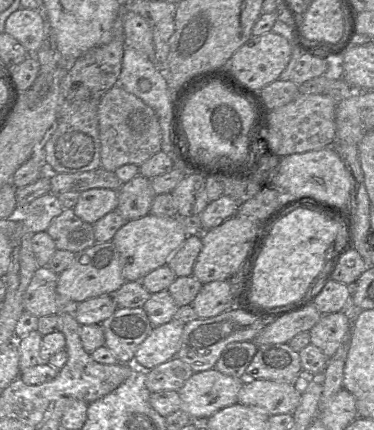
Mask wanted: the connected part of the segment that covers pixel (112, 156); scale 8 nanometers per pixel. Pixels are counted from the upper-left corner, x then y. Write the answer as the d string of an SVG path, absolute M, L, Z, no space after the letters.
M122 87L106 91L98 105L101 168L114 172L125 164L140 166L161 151L161 128L154 110Z

